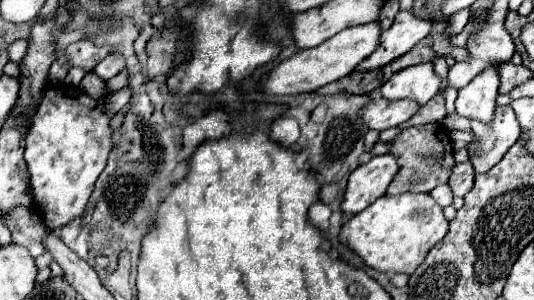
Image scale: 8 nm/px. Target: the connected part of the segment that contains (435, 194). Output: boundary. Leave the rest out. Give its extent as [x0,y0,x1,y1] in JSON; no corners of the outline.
[430,184,452,208]

